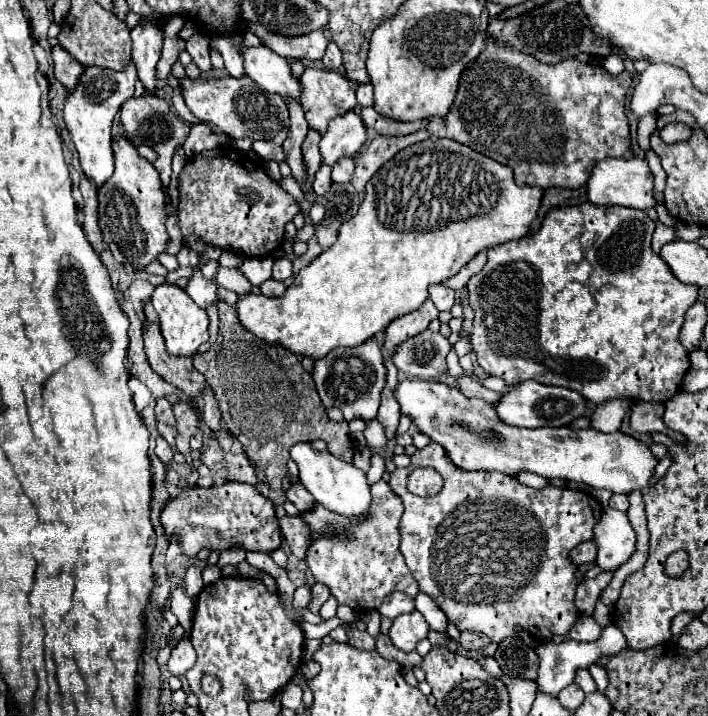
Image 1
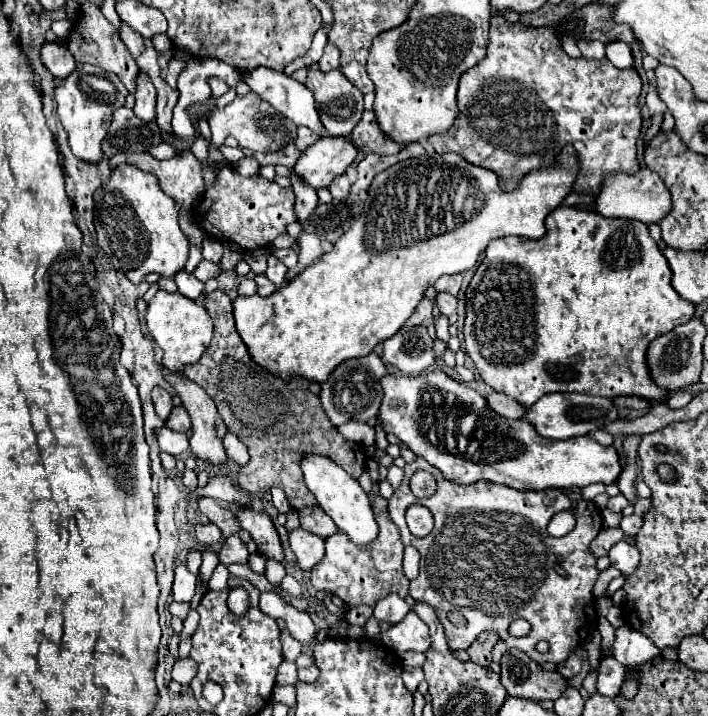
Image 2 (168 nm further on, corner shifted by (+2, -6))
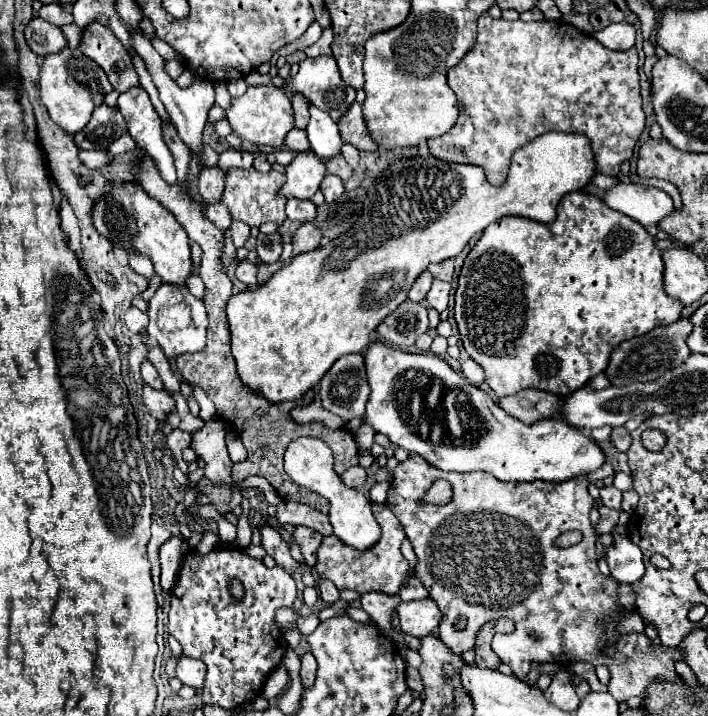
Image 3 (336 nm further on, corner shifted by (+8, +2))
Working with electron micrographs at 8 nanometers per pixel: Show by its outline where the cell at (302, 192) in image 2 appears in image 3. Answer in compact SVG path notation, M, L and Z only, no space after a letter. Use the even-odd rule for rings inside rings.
M290 199L286 203L286 215L290 221L314 221L316 217L316 207L312 205L312 201L300 201L300 199Z

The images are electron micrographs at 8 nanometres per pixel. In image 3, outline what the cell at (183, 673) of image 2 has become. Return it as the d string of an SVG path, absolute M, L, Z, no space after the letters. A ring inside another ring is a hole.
M180 657L178 667L176 667L176 677L184 685L190 685L190 687L200 691L204 685L204 677L206 677L206 665L202 661L196 661L196 659Z

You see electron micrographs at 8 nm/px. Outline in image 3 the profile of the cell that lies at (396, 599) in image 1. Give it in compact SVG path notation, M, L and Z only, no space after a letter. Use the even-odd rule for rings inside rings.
M364 593L360 597L360 605L362 609L372 615L370 619L378 625L378 629L390 639L396 646L407 648L407 643L404 640L402 633L398 633L394 627L392 627L392 613L396 611L400 603L400 597L398 595L384 595L384 593Z

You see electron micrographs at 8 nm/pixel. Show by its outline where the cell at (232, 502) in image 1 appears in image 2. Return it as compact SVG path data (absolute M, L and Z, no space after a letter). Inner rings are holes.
M244 507L244 511L240 511L236 515L236 521L238 521L238 525L242 529L246 529L250 533L252 541L258 545L258 551L264 557L276 559L276 561L284 561L284 551L280 547L278 533L276 533L274 523L268 517L268 513L254 511L252 507Z

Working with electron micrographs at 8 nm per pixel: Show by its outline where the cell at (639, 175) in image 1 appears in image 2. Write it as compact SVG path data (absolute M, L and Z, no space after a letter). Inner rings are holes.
M644 167L638 173L610 173L606 175L600 193L596 197L596 211L604 217L638 219L642 223L658 223L670 211L670 193L662 183L660 175Z

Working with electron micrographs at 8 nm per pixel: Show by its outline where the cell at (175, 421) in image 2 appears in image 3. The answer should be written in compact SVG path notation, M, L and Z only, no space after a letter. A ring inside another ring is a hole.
M144 385L144 389L142 389L142 399L144 399L148 413L158 421L166 421L168 411L174 409L174 399L166 391L158 391L148 385Z

